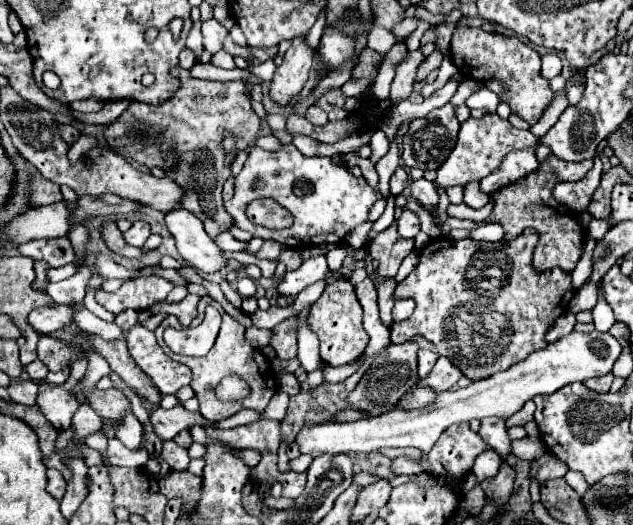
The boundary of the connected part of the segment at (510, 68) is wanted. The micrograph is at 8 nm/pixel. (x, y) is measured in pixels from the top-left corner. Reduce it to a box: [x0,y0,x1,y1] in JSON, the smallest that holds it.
[451,29,553,125]

